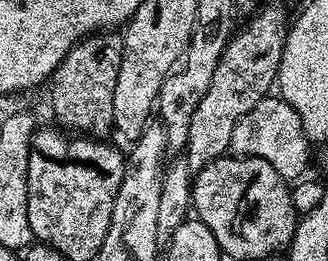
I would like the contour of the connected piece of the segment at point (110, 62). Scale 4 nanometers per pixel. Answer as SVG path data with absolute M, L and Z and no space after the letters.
M104 29L88 35L69 51L51 74L51 111L60 128L83 137L103 139L112 134L113 89L117 89L117 73L121 73L123 36L118 30Z

